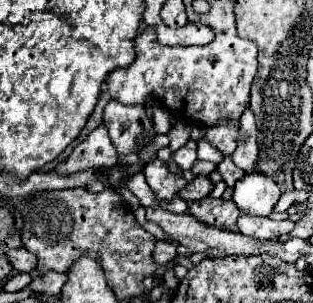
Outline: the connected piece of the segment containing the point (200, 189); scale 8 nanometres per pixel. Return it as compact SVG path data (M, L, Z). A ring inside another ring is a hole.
M195 176L193 182L189 182L181 192L179 192L179 198L187 200L187 202L195 202L195 200L201 200L205 196L209 196L209 192L213 190L213 184L207 176Z

